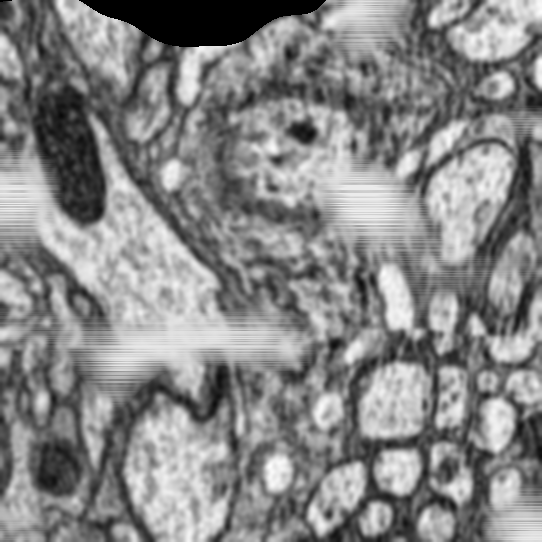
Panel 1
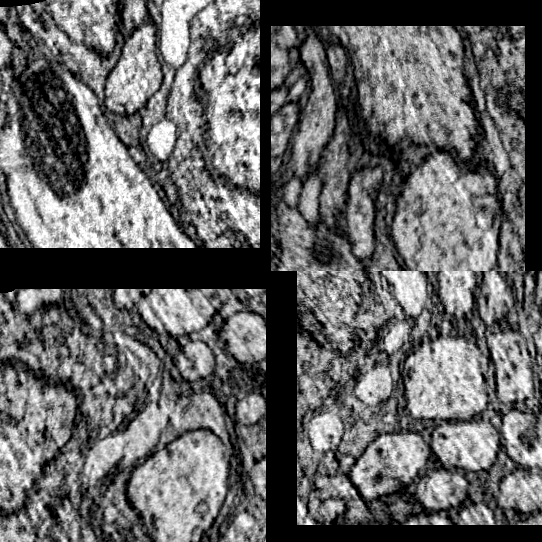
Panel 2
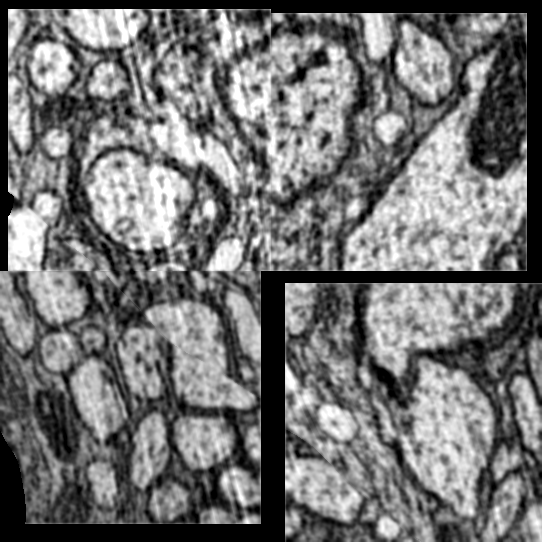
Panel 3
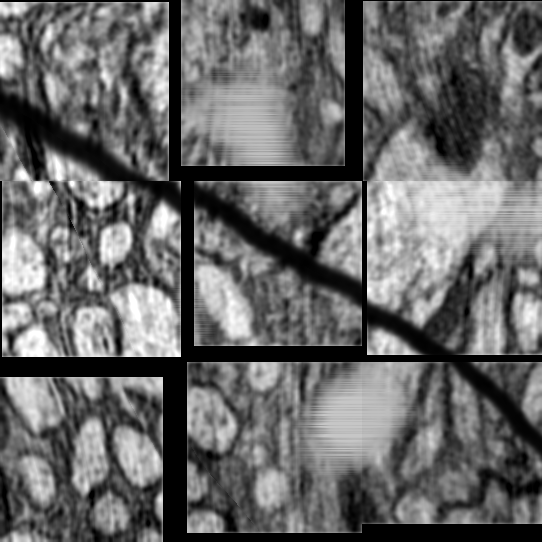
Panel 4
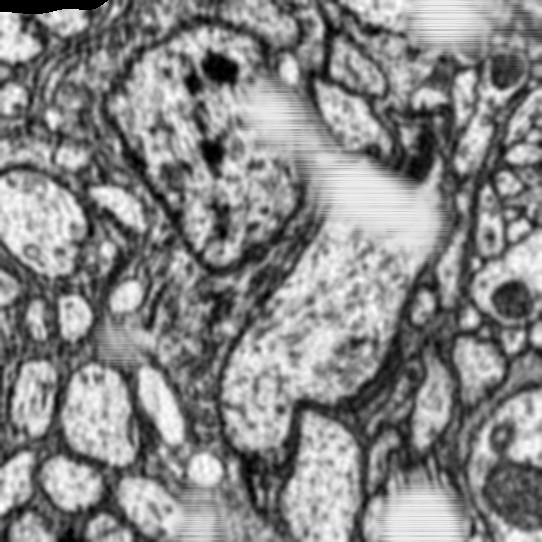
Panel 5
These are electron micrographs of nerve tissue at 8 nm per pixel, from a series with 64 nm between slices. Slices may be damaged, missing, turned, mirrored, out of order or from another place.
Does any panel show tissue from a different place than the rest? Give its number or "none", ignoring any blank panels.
none

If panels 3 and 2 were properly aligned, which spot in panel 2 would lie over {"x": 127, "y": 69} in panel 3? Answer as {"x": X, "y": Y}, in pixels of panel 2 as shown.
{"x": 173, "y": 355}

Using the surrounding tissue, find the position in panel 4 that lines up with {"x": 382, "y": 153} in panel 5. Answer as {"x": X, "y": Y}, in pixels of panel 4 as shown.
{"x": 423, "y": 125}

